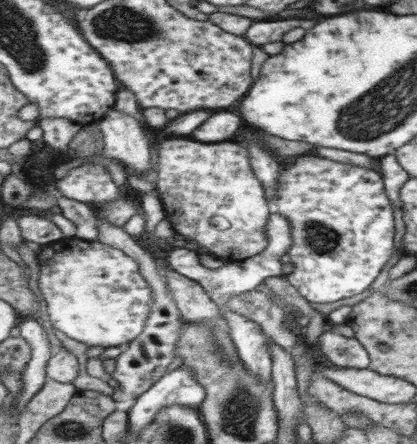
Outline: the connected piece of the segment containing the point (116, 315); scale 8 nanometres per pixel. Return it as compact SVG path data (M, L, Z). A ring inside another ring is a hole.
M74 238L47 244L39 252L41 272L39 288L48 303L53 325L65 335L89 346L106 350L133 344L146 332L154 309L154 289L143 275L142 265L126 250L107 245L106 242L89 242Z

